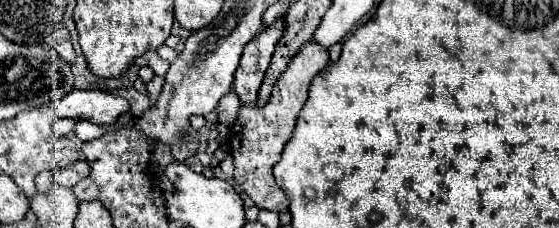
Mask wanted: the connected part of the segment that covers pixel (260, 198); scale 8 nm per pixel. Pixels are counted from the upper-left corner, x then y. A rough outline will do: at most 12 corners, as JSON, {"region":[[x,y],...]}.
{"region":[[309,40],[265,106],[241,106],[229,132],[235,182],[257,208],[289,202],[273,166],[313,76],[329,62]]}

